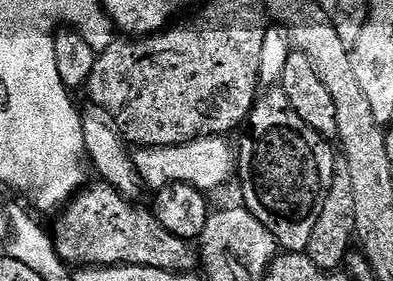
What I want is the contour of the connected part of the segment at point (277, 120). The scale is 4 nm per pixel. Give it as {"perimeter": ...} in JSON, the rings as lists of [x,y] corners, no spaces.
{"perimeter":[[[279,87],[266,88],[264,90],[264,92],[262,92],[260,94],[260,96],[258,96],[257,100],[253,102],[253,110],[251,110],[249,112],[249,120],[247,122],[247,125],[248,125],[248,128],[250,128],[250,127],[253,128],[253,134],[251,134],[250,137],[245,137],[242,139],[241,149],[240,149],[240,145],[239,145],[239,152],[236,154],[236,157],[235,157],[235,173],[236,173],[236,176],[239,178],[239,181],[240,181],[240,177],[241,177],[241,197],[243,200],[245,200],[245,201],[242,201],[244,208],[249,209],[251,211],[251,215],[255,215],[255,219],[259,219],[259,223],[263,223],[263,227],[267,227],[267,231],[271,231],[271,235],[274,237],[275,240],[277,240],[278,246],[280,246],[280,248],[282,250],[284,250],[284,252],[286,252],[286,253],[305,253],[306,250],[308,250],[309,244],[311,243],[311,231],[315,231],[315,223],[316,223],[316,221],[319,220],[319,211],[323,211],[323,199],[325,198],[325,196],[327,195],[327,191],[331,187],[331,179],[333,178],[333,167],[335,164],[334,146],[332,144],[330,144],[331,146],[329,146],[328,143],[324,141],[326,138],[324,136],[322,136],[322,134],[316,133],[316,131],[313,130],[306,123],[306,121],[304,119],[302,119],[302,117],[300,115],[298,115],[298,113],[296,113],[295,110],[293,110],[293,108],[291,107],[291,99],[287,99],[287,95]]]}

